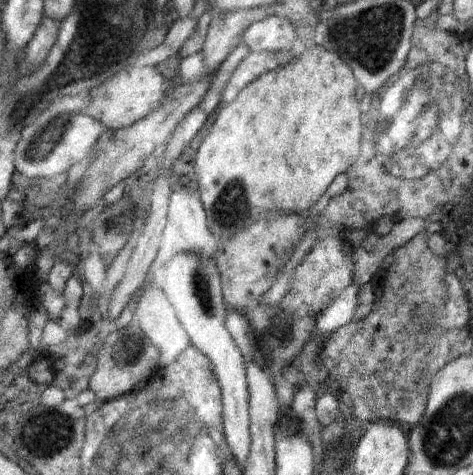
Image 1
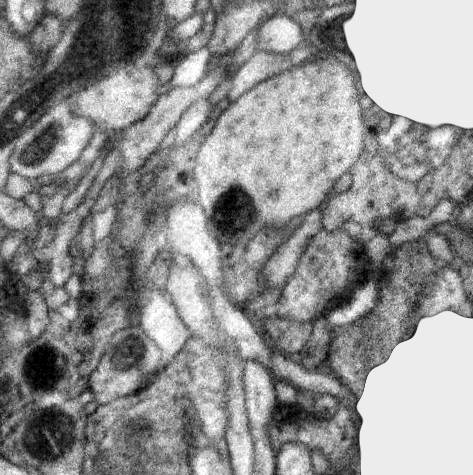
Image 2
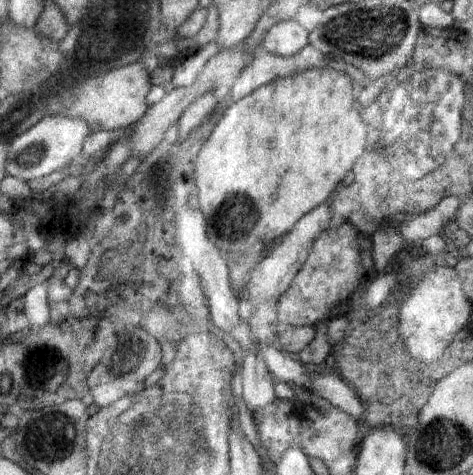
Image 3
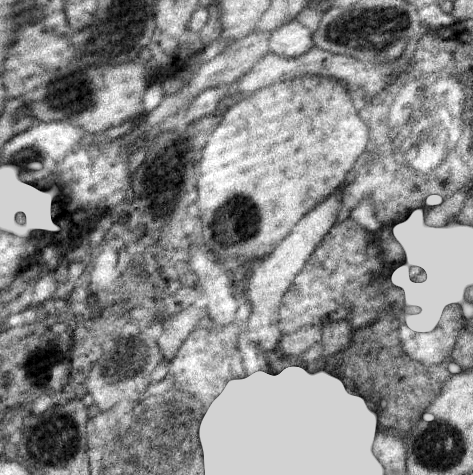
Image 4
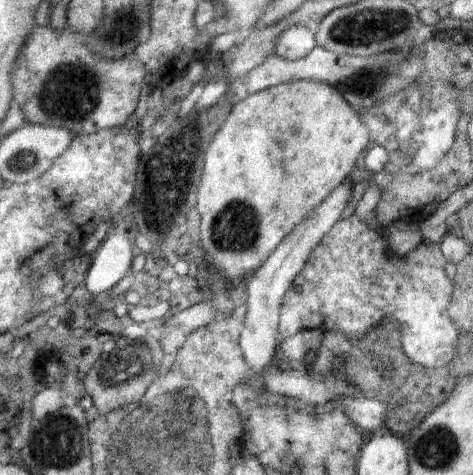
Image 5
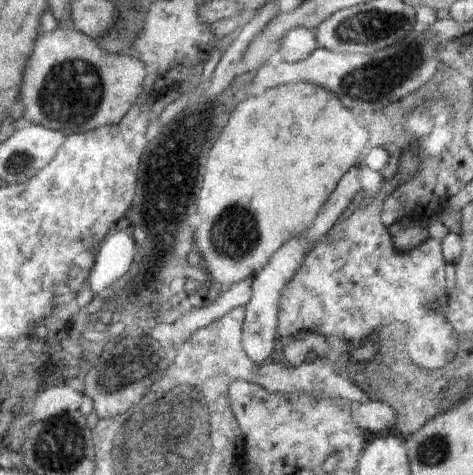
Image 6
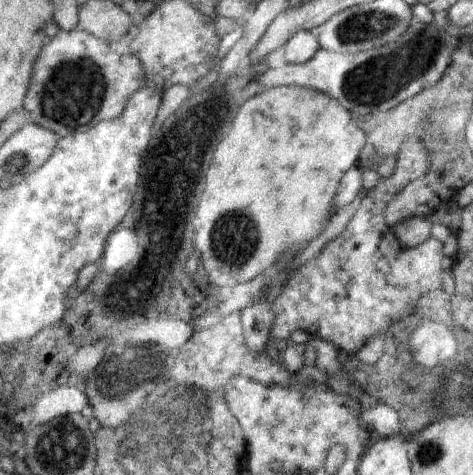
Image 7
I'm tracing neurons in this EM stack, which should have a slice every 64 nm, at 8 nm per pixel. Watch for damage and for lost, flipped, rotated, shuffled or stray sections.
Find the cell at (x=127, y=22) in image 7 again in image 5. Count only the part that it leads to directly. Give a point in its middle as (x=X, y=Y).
(x=85, y=12)

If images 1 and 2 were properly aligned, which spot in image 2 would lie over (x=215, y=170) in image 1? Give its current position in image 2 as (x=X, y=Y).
(x=215, y=170)

